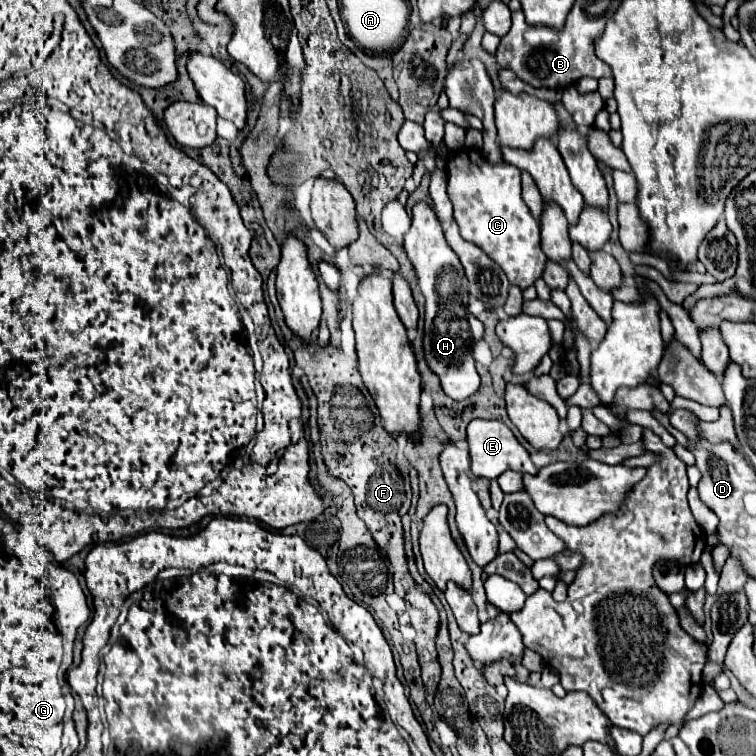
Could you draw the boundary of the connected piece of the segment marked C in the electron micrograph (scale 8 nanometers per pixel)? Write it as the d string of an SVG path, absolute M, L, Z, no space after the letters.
M461 148L455 150L447 160L447 192L453 200L453 218L459 224L459 232L465 240L481 246L499 266L503 268L505 276L511 284L517 284L521 290L529 288L537 278L541 278L547 256L541 250L541 230L531 212L527 210L527 204L521 198L521 174L519 168L511 164L501 166L489 166L489 162L483 158L479 150L473 148Z

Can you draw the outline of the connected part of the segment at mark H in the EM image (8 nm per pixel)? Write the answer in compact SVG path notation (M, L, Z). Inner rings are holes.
M417 202L413 206L411 230L405 234L405 252L411 260L419 288L425 296L425 326L423 326L423 354L427 366L439 376L443 392L453 400L465 400L479 388L479 374L473 360L473 334L467 320L469 290L463 266L457 254L447 246L443 238L441 224L435 212L425 204Z

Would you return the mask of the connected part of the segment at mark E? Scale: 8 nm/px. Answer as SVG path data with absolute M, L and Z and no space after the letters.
M481 418L471 420L467 426L467 444L471 454L471 470L479 478L497 478L503 470L537 474L537 468L533 466L529 452L521 446L515 434L499 420L481 420Z

